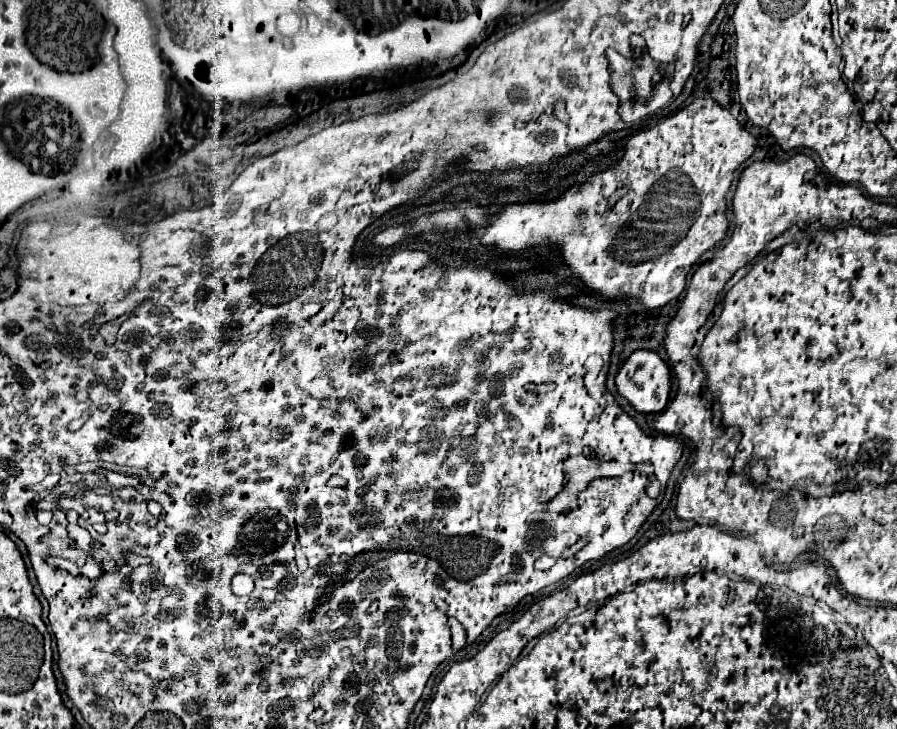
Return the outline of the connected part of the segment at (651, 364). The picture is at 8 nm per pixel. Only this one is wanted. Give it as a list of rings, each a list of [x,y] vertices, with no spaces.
[[[637,350],[621,366],[621,370],[617,374],[617,390],[623,398],[627,398],[643,414],[663,412],[667,402],[669,402],[669,396],[671,396],[669,364],[659,354],[655,354],[651,350]]]

